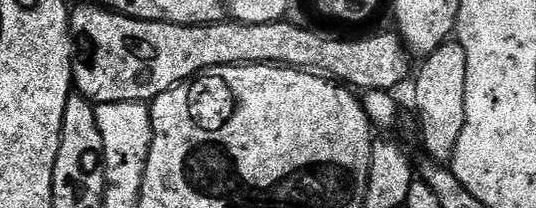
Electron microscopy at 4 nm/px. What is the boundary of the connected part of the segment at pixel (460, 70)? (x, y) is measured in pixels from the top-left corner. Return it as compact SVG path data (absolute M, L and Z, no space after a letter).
M447 40L442 45L425 55L422 67L417 67L418 79L414 82L414 102L418 105L418 122L422 125L422 146L431 154L433 161L446 164L454 157L456 140L460 140L460 132L464 128L466 119L466 105L464 92L466 91L466 53L457 40Z

